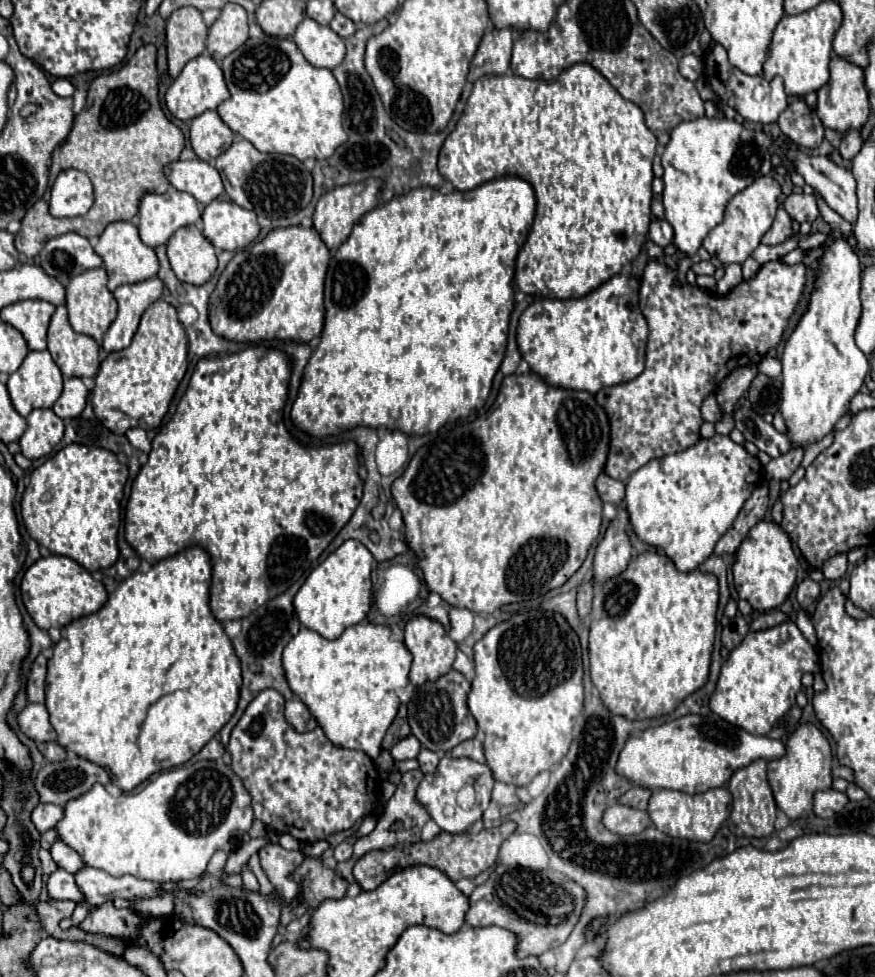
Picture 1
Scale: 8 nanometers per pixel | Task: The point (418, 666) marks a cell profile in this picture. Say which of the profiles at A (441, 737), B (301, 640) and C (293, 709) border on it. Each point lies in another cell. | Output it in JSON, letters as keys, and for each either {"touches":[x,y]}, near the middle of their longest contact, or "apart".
{"A":{"touches":[436,679]},"B":{"touches":[412,659]},"C":"apart"}

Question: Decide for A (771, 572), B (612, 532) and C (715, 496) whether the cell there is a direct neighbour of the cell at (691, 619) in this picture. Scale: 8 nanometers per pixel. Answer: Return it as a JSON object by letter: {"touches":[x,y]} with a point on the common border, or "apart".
{"A":"apart","B":{"touches":[618,573]},"C":{"touches":[672,560]}}

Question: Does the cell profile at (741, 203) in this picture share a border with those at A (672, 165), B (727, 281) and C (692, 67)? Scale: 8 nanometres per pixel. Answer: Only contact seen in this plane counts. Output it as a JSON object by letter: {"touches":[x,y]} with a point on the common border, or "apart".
{"A":{"touches":[728,201]},"B":{"touches":[732,263]},"C":"apart"}

